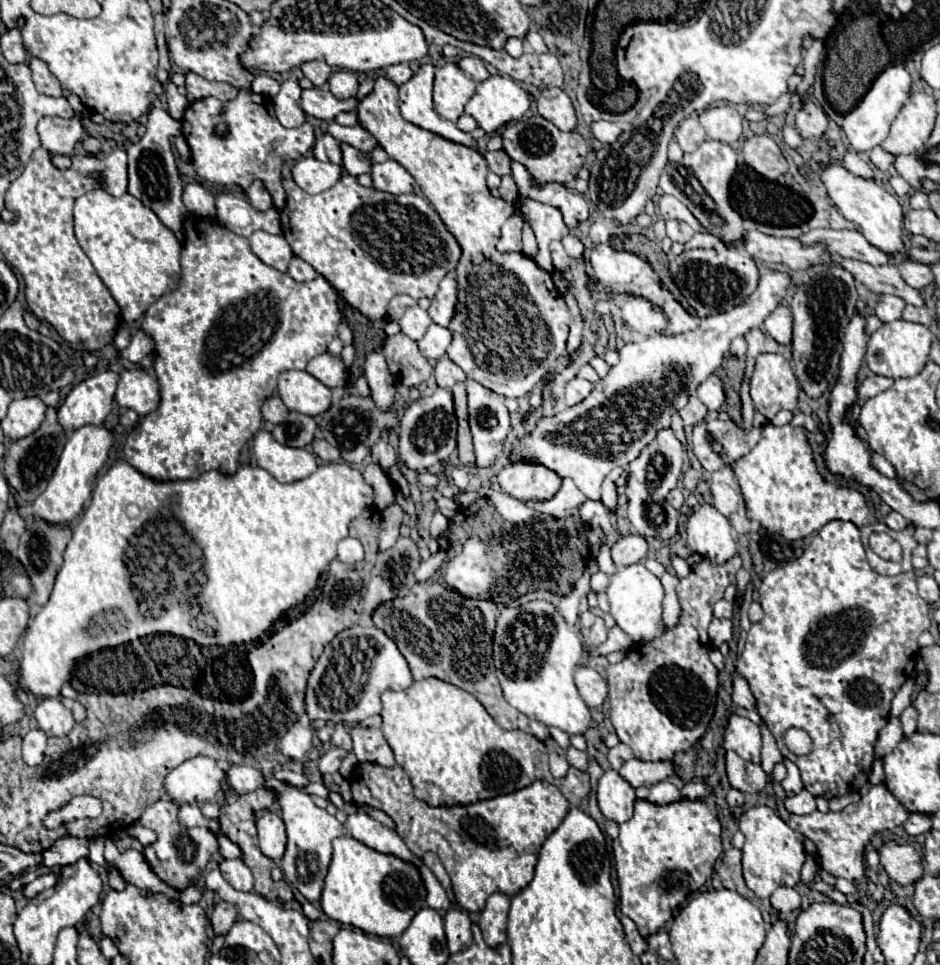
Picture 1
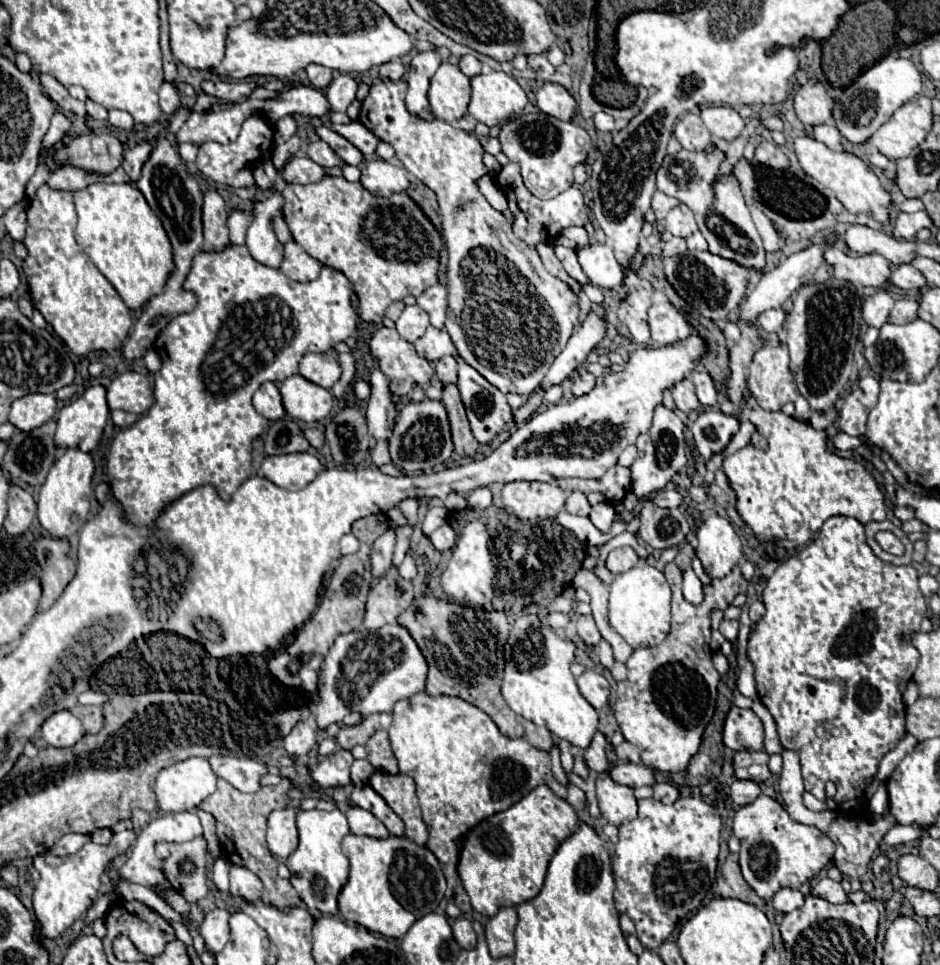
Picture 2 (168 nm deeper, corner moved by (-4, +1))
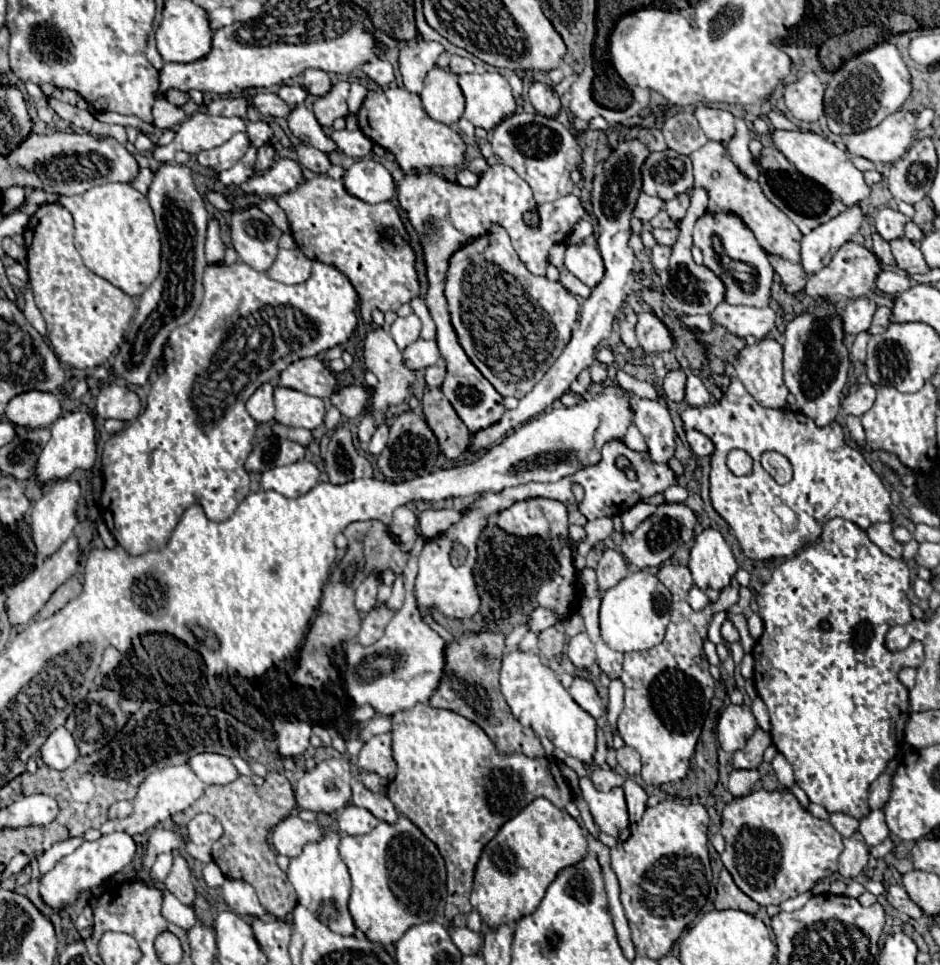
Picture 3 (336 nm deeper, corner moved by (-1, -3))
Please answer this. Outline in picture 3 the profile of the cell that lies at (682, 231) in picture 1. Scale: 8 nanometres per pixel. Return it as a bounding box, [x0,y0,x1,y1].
[666,193,690,221]

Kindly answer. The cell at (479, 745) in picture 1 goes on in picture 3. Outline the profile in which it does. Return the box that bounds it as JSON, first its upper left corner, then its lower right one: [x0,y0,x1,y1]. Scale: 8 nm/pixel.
[388,705,572,919]

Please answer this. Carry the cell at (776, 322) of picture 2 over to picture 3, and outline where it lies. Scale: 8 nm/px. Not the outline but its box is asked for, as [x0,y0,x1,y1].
[712,303,774,339]

